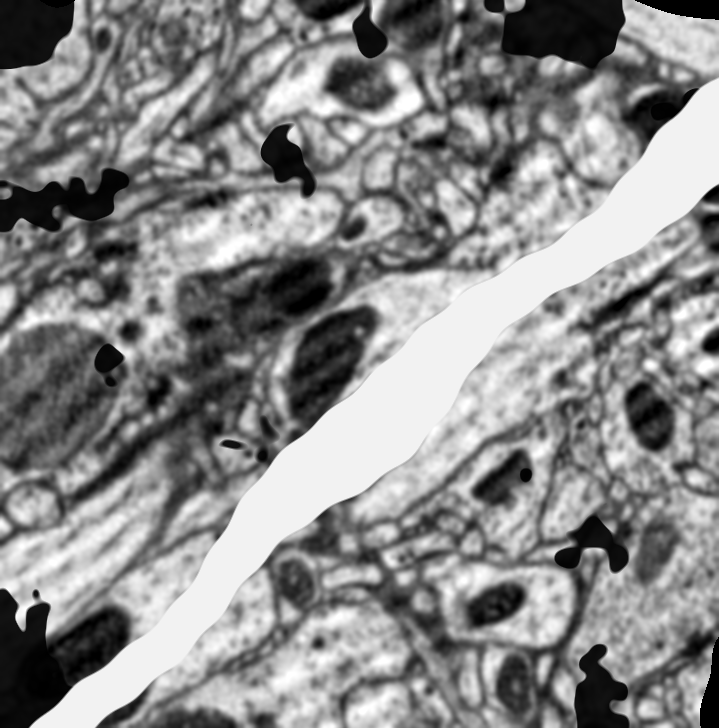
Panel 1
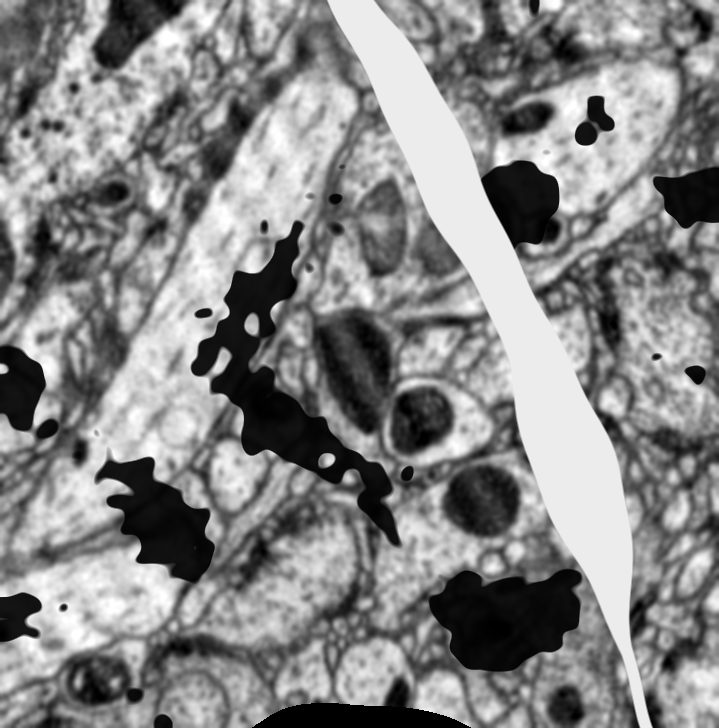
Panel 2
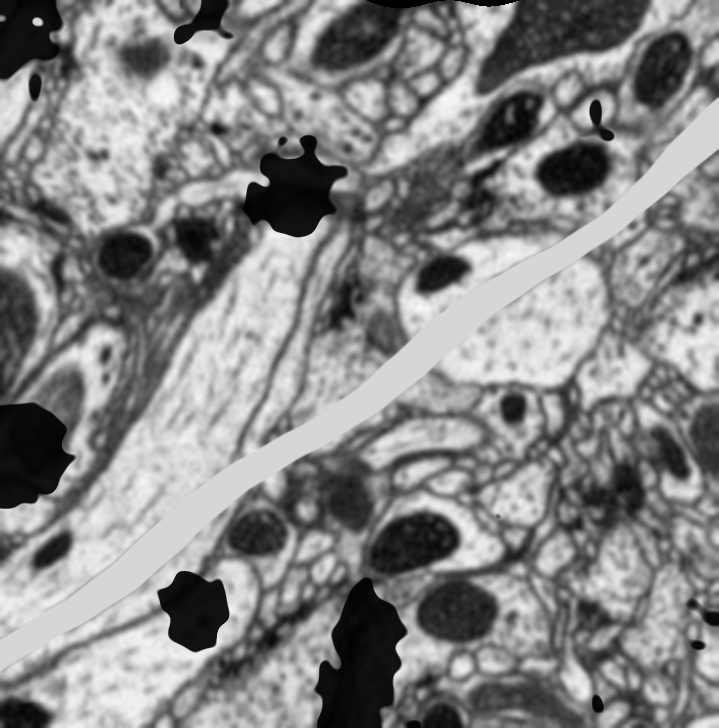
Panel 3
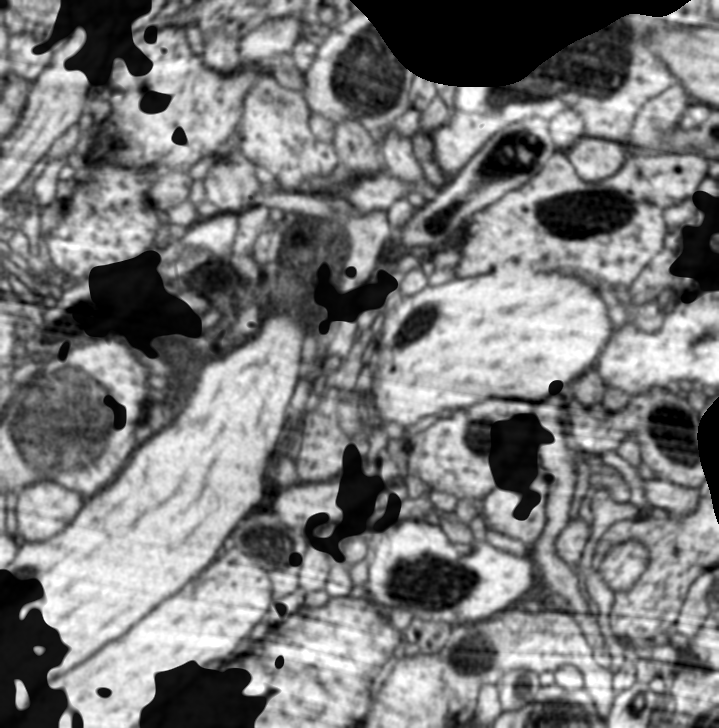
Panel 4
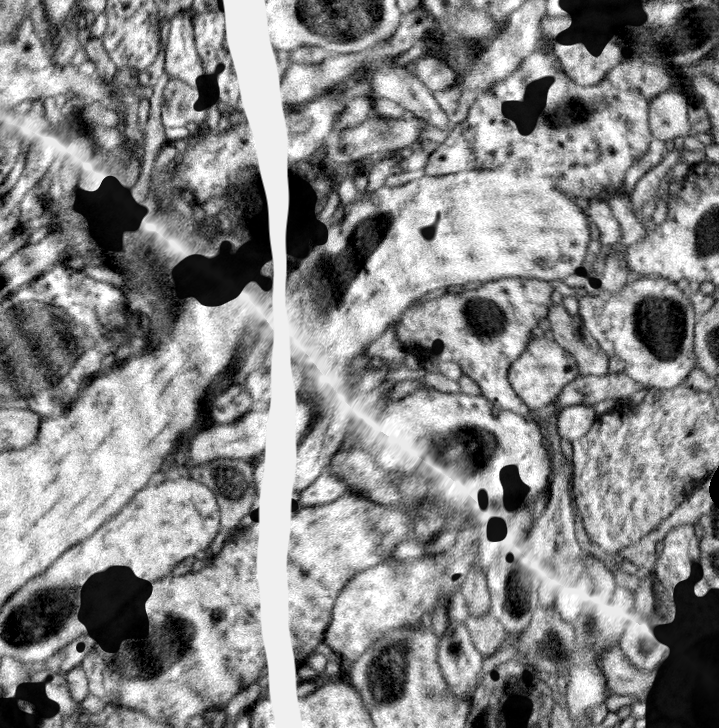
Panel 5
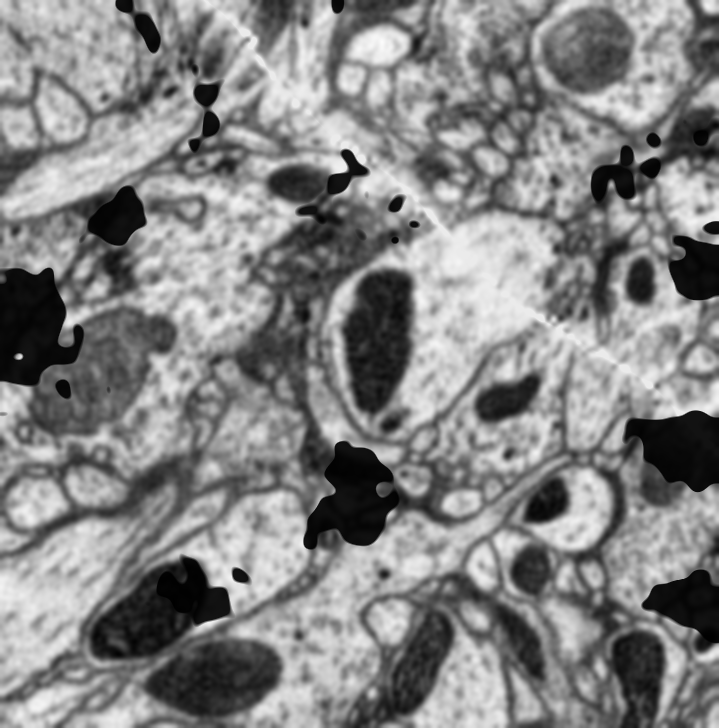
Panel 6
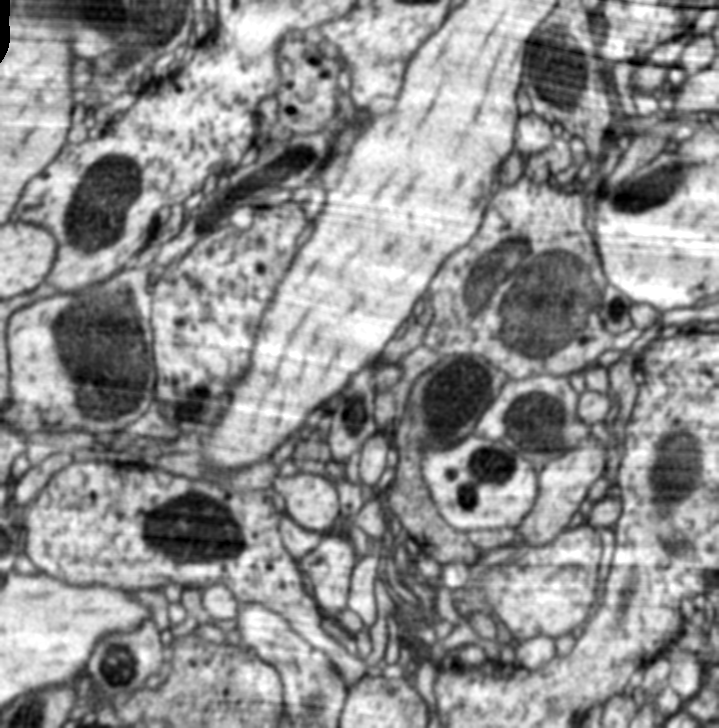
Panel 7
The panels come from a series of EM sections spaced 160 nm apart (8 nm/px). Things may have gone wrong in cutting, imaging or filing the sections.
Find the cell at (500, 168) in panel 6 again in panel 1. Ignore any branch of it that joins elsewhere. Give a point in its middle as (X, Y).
(459, 213)

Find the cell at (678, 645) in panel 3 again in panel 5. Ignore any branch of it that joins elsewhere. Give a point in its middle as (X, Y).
(636, 463)

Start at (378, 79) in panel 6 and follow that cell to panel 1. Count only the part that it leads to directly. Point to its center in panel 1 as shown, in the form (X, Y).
(380, 172)

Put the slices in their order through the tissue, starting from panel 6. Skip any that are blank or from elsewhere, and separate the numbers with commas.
6, 1, 5, 4, 3, 2, 7

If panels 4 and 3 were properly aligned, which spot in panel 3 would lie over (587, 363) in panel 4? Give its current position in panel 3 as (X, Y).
(573, 353)

